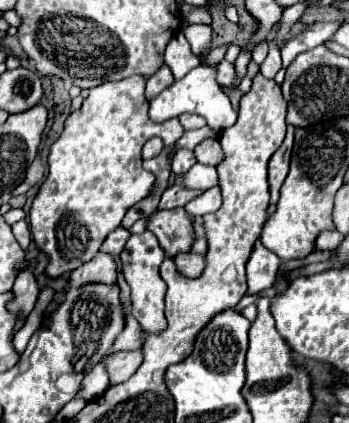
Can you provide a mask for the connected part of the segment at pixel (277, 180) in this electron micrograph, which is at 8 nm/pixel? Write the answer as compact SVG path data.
M288 125L288 131L286 131L286 139L284 139L284 143L278 147L278 151L272 155L272 159L270 159L270 163L268 163L270 203L276 203L276 201L278 201L280 187L282 187L286 175L288 175L288 163L290 163L292 145L294 145L294 127Z

